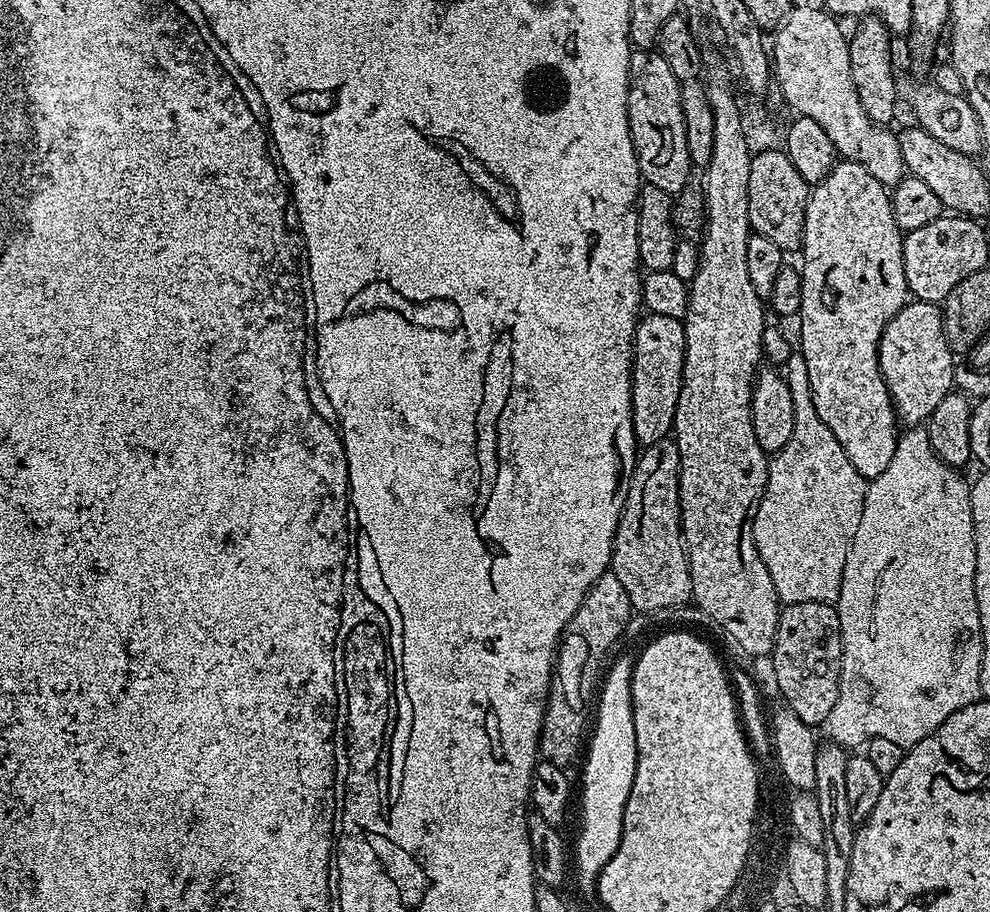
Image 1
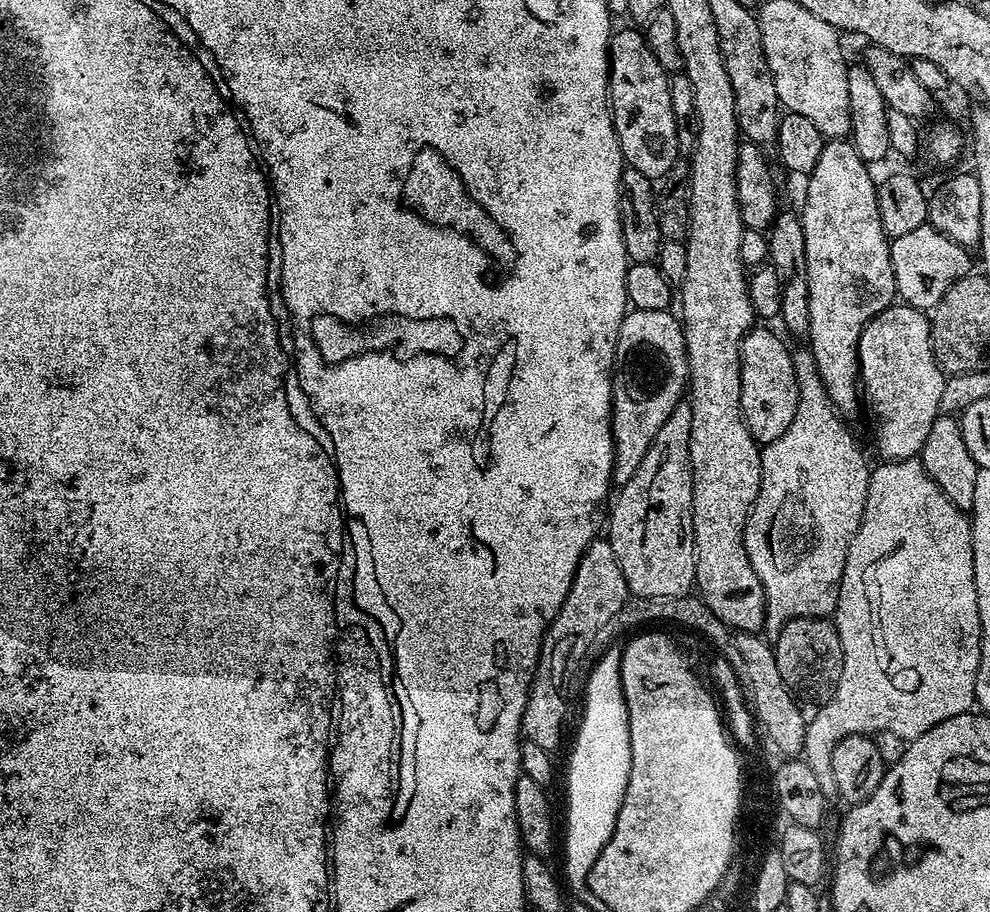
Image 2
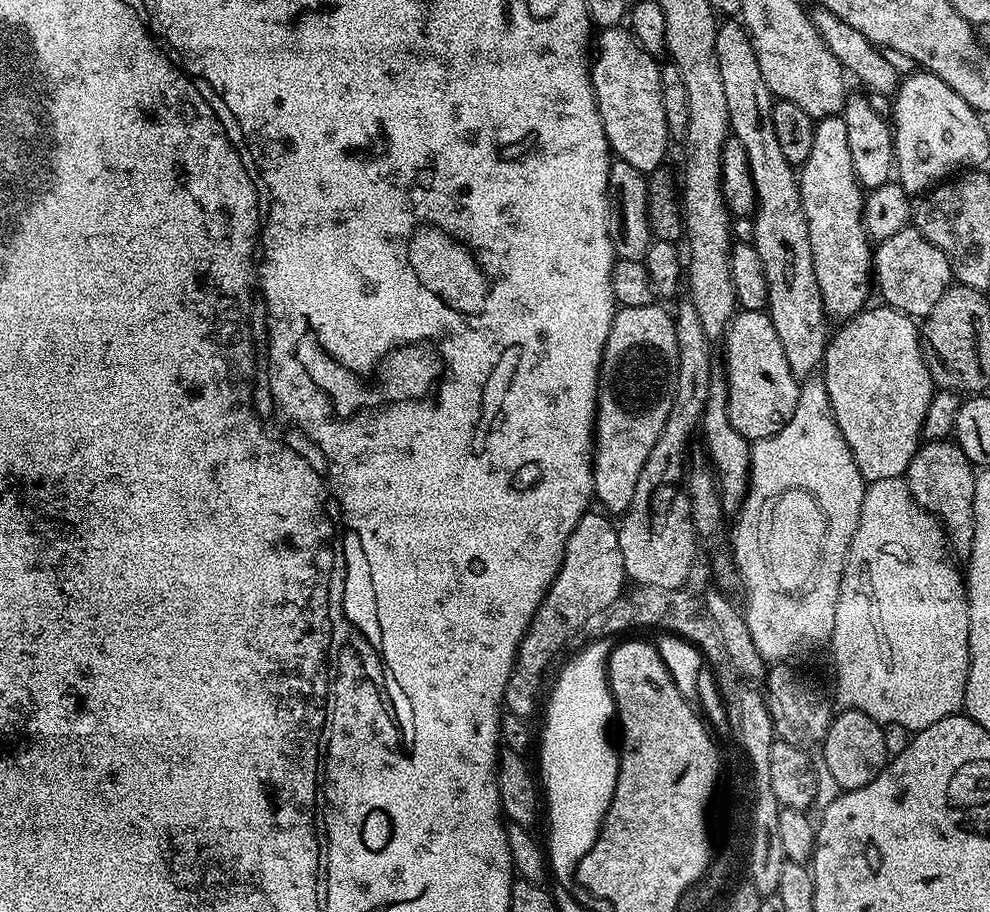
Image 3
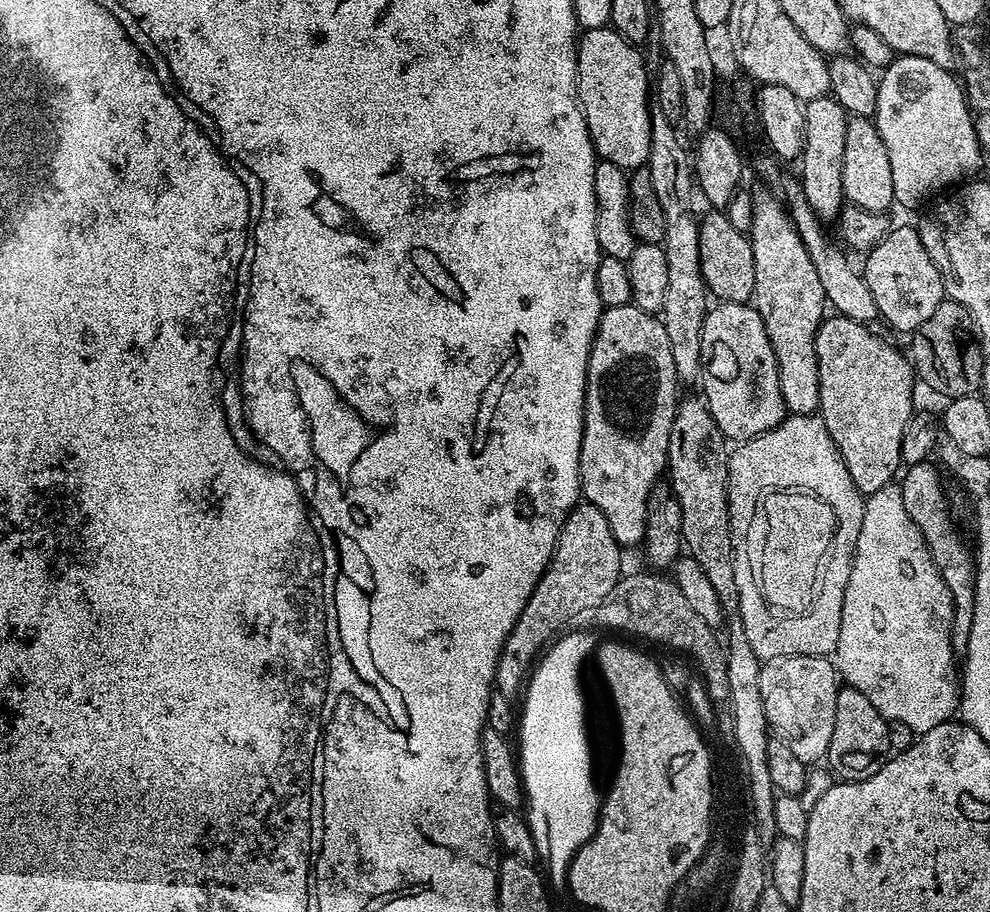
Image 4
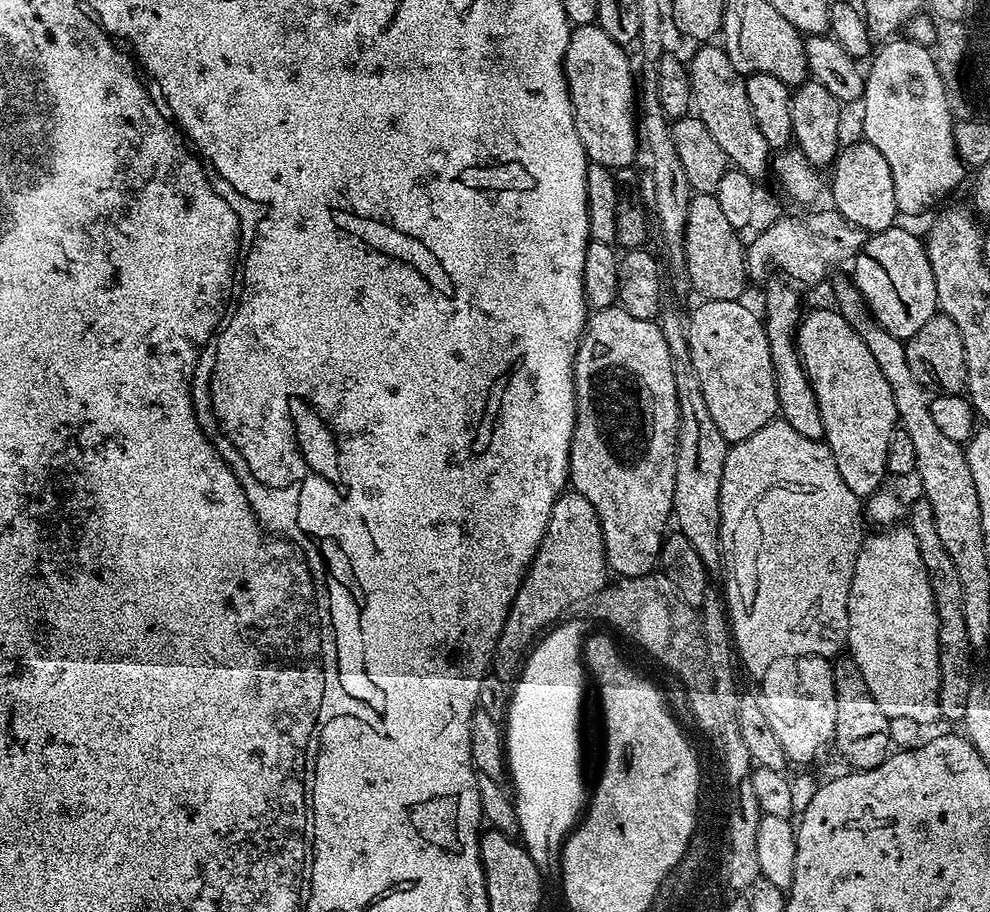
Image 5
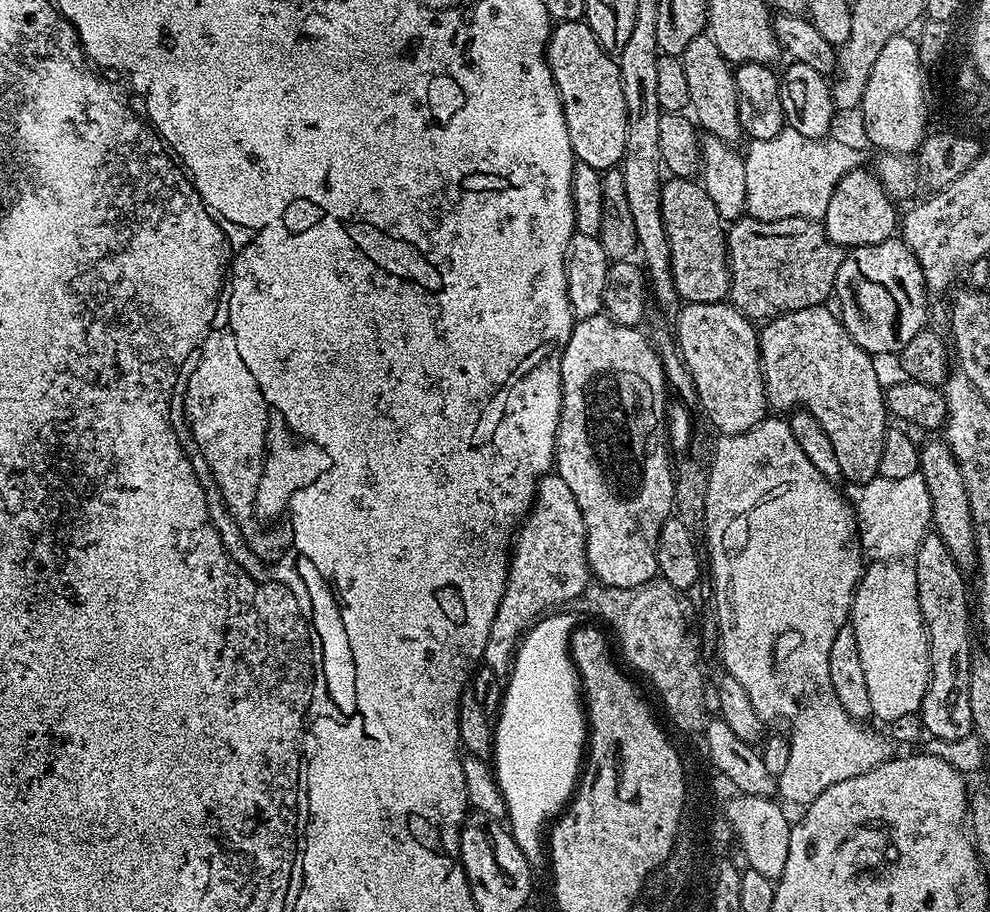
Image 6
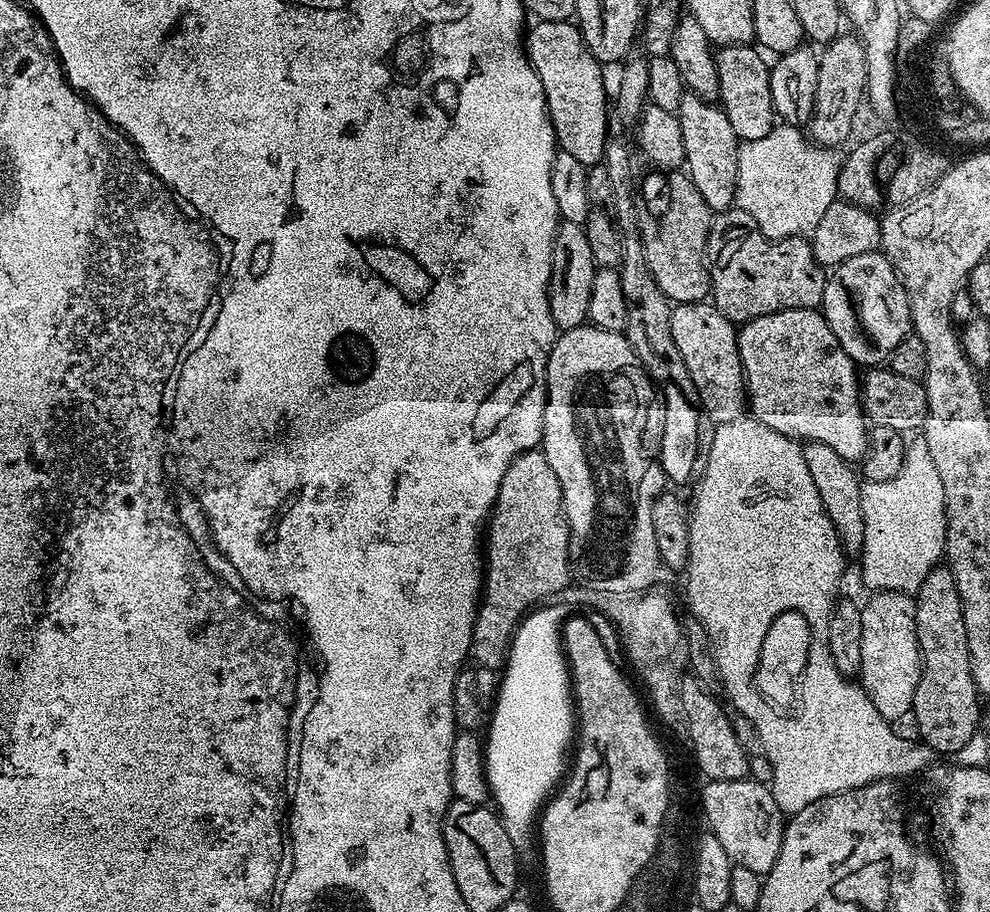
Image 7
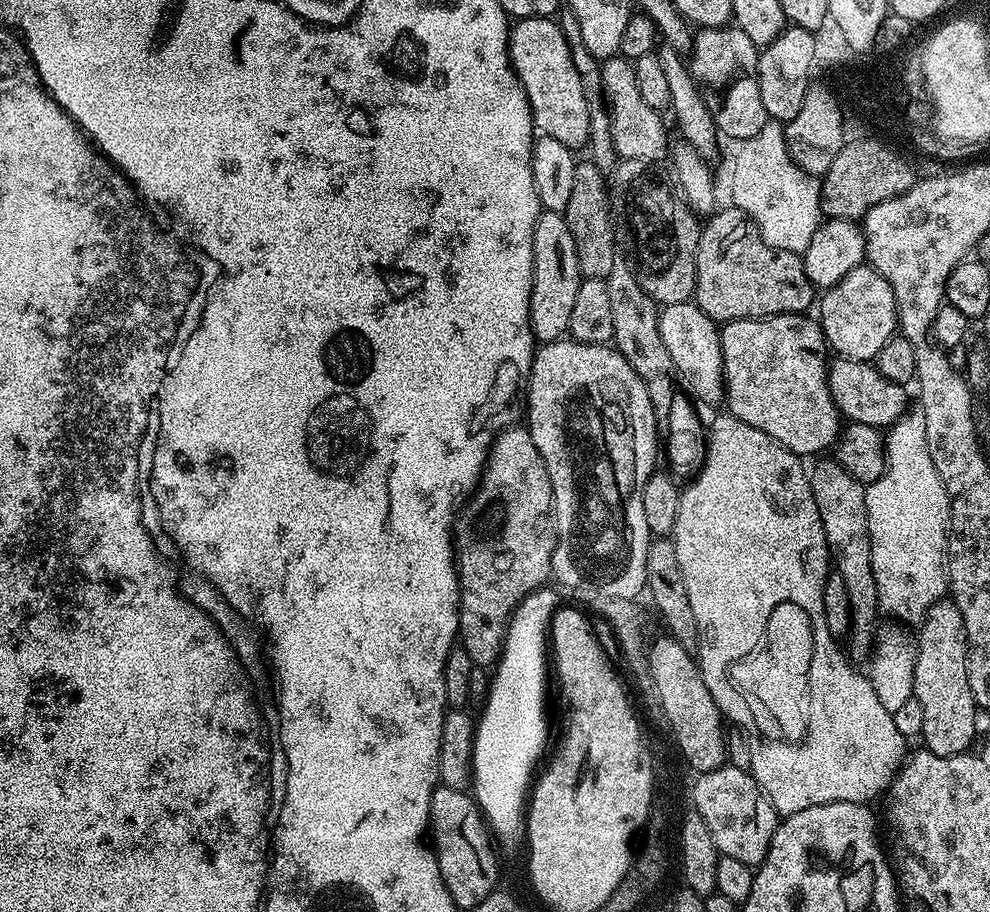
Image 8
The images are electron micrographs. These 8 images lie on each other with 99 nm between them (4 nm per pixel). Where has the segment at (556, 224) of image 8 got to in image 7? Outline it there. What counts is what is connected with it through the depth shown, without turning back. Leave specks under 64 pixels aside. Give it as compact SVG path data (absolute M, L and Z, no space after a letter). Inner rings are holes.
M561 223L552 242L552 273L548 283L550 314L560 332L579 328L587 321L590 308L590 286L594 286L597 267L594 254L590 254L590 242L584 233L583 224Z

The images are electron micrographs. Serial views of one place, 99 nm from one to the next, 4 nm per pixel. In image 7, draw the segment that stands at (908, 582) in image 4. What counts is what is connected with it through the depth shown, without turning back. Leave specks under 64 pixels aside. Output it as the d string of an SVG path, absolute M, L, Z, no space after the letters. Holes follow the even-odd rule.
M878 592L869 595L868 601L863 601L862 614L862 666L858 673L862 685L875 709L885 719L892 721L898 714L911 712L914 702L914 690L920 681L920 647L916 633L916 601L907 592Z

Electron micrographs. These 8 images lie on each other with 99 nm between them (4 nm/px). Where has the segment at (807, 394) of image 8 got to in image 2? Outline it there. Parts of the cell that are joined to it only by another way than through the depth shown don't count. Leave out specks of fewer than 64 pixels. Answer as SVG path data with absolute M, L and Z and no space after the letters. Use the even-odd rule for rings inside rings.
M892 303L862 330L858 342L858 362L862 400L866 405L866 412L868 408L872 415L872 440L876 443L879 459L887 462L919 457L926 437L930 435L930 426L934 426L937 416L941 415L942 386L946 379L932 349L932 331L928 325L928 316L919 308L911 308L909 304Z

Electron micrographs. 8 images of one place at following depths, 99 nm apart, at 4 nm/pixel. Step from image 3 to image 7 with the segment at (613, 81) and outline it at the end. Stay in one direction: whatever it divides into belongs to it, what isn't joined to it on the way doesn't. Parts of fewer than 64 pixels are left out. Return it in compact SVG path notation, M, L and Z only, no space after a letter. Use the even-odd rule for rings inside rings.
M571 19L536 20L533 25L526 32L528 61L542 82L559 151L571 154L586 166L601 163L610 119L610 92L604 89L605 69L584 47L579 27Z

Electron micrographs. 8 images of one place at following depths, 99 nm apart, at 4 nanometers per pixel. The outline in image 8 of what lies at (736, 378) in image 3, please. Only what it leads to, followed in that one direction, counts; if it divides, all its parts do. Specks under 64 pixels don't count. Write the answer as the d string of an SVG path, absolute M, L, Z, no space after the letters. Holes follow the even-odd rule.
M695 302L665 304L659 309L658 330L662 346L673 359L679 387L697 405L716 404L724 400L724 363L720 345L720 328Z

